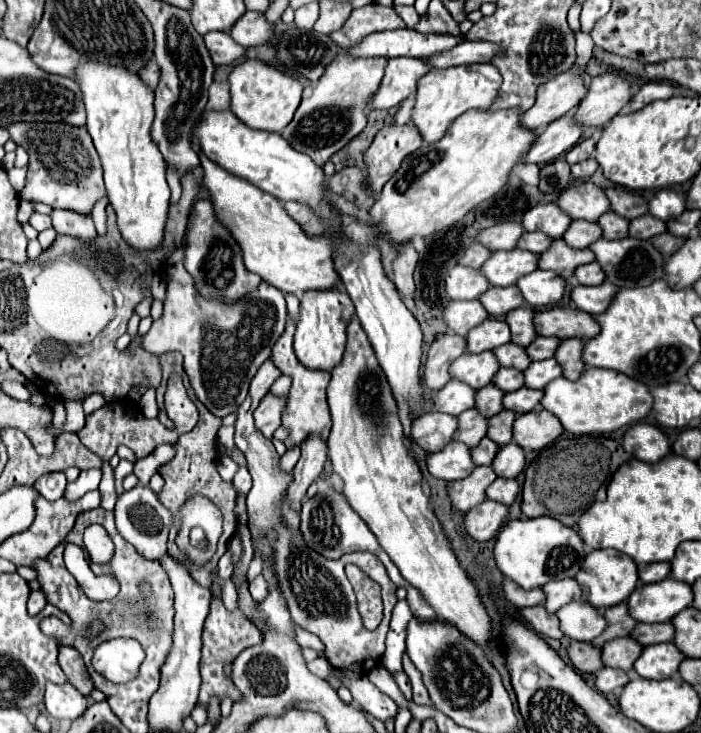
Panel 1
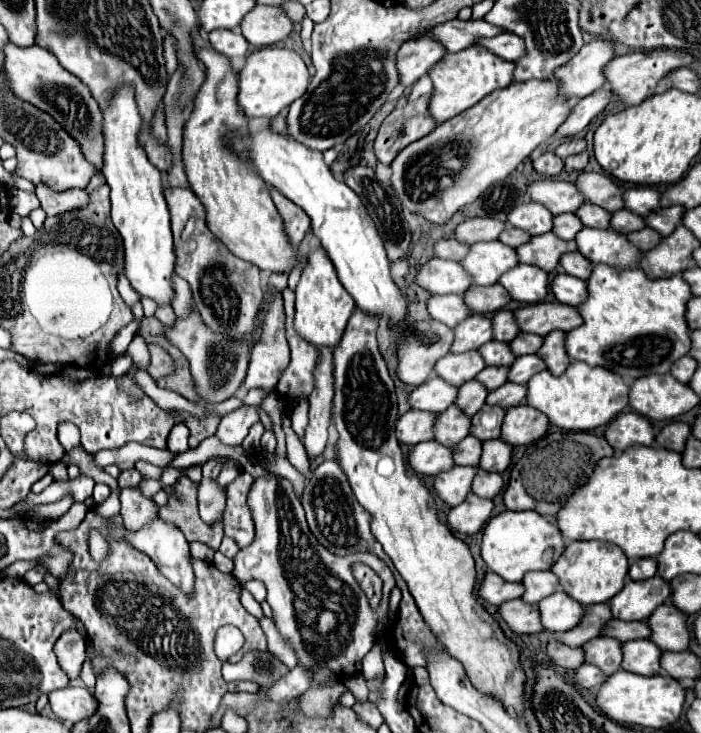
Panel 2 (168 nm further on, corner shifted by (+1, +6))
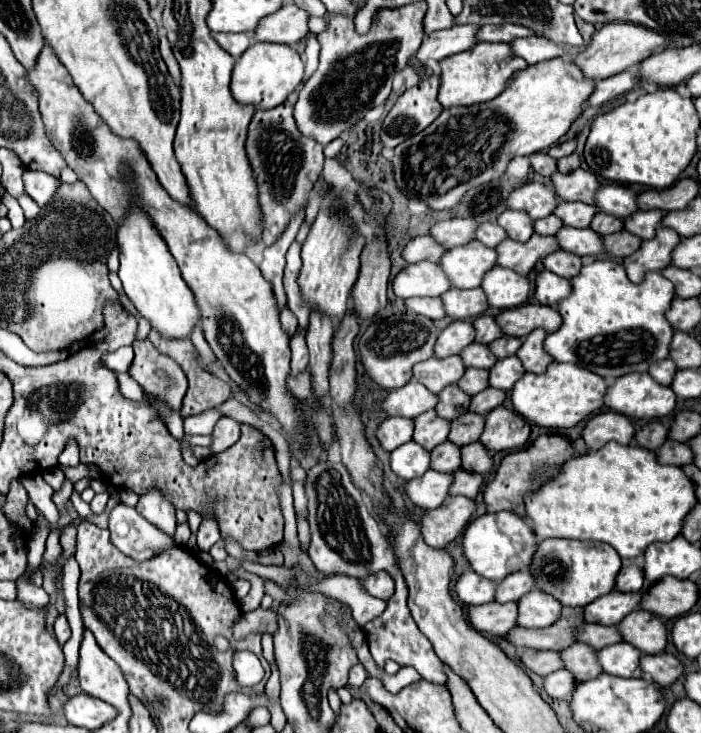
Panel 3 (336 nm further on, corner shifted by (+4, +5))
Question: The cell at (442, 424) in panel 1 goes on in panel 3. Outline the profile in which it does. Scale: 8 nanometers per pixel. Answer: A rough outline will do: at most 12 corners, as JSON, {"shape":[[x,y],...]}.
{"shape":[[386,418],[376,432],[382,448],[396,450],[410,442],[414,422]]}

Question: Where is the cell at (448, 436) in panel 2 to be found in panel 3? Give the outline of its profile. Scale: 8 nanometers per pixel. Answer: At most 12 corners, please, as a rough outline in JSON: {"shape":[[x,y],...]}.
{"shape":[[436,410],[414,418],[414,440],[434,450],[448,440],[450,422]]}

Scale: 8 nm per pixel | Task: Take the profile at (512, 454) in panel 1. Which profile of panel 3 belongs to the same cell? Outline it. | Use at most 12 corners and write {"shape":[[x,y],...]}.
{"shape":[[474,442],[462,448],[462,468],[488,474],[492,454]]}

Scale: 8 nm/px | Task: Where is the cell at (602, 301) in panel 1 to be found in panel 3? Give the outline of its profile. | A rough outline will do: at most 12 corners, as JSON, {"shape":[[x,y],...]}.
{"shape":[[542,270],[536,278],[536,300],[556,308],[570,296],[570,280]]}

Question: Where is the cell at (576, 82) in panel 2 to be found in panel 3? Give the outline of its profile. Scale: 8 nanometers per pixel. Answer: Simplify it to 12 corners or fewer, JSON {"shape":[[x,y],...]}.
{"shape":[[606,24],[574,62],[604,80],[636,66],[666,36]]}

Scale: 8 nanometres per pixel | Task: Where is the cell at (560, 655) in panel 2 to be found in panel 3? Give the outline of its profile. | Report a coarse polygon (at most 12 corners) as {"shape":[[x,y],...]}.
{"shape":[[524,650],[522,666],[540,676],[564,668],[560,652]]}

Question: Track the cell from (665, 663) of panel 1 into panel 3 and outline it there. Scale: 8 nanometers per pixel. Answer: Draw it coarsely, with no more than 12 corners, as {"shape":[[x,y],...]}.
{"shape":[[628,642],[600,650],[608,674],[642,678],[642,652]]}

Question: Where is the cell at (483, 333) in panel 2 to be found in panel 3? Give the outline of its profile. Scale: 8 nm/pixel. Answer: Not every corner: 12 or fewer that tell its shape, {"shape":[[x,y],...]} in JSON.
{"shape":[[454,320],[438,336],[438,358],[460,354],[474,342],[470,320]]}

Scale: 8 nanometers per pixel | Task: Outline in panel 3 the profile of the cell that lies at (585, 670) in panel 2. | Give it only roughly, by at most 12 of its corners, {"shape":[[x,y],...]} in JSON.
{"shape":[[570,670],[546,676],[548,696],[568,700],[576,688]]}

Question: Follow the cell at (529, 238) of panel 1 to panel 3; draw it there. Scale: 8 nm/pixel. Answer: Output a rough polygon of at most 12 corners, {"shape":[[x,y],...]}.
{"shape":[[480,224],[478,238],[482,244],[496,248],[506,238],[498,224]]}

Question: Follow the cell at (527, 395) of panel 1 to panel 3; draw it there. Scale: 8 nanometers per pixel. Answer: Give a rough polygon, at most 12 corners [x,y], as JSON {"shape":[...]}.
{"shape":[[486,388],[472,396],[470,412],[486,416],[502,406],[504,390]]}

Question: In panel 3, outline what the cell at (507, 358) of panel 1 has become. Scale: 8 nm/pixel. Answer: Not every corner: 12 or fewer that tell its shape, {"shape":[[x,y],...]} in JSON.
{"shape":[[472,342],[460,356],[466,366],[490,370],[498,358],[486,344]]}

